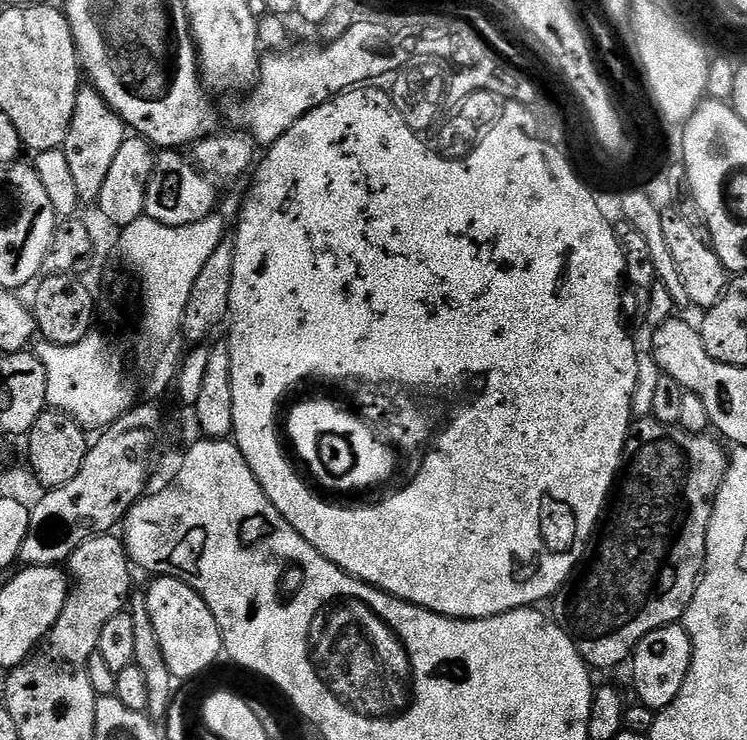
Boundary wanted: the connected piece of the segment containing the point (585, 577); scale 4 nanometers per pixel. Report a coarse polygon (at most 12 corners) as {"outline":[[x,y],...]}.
{"outline":[[633,423],[550,601],[589,669],[683,621],[730,456]]}

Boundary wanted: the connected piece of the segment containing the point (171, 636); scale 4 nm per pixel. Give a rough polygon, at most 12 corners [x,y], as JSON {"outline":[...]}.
{"outline":[[184,580],[146,589],[170,674],[200,676],[219,656],[218,622]]}

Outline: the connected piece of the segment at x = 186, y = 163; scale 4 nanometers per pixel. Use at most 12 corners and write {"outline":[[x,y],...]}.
{"outline":[[180,150],[155,153],[147,219],[177,228],[217,211],[217,185]]}

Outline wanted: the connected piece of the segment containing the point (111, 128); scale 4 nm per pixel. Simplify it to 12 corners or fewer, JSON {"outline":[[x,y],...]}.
{"outline":[[82,86],[62,149],[81,205],[99,201],[126,125]]}

